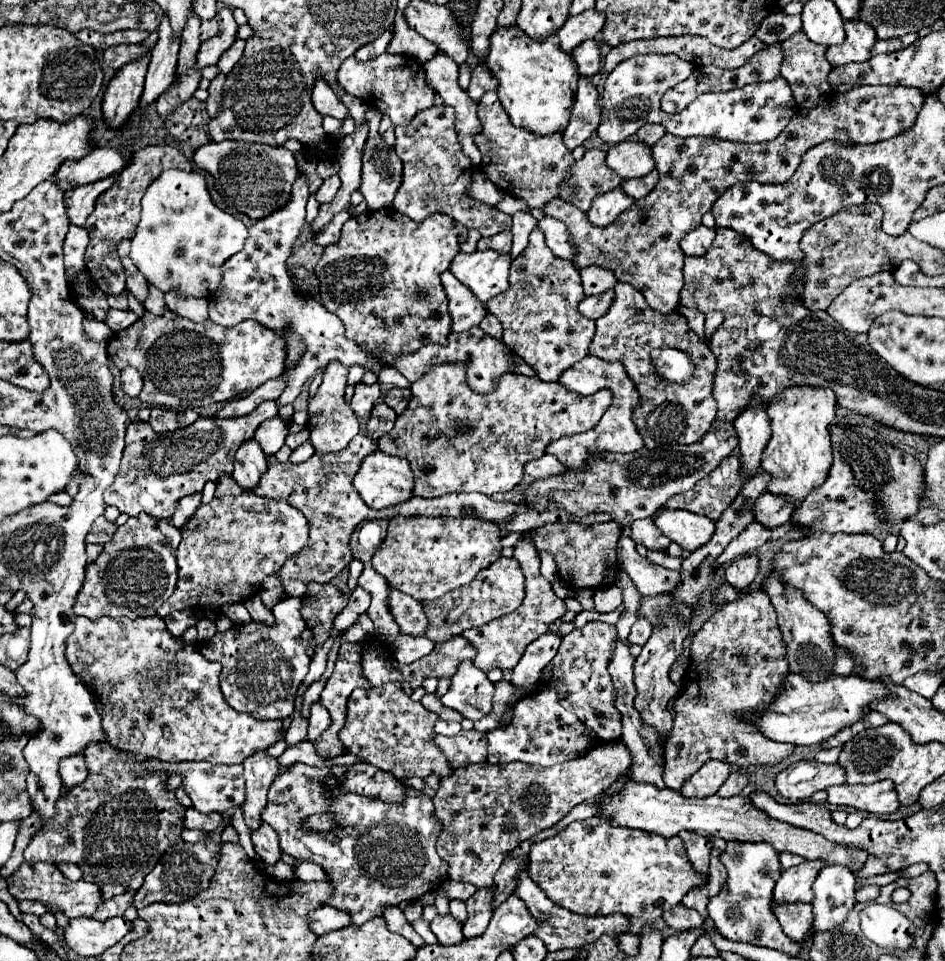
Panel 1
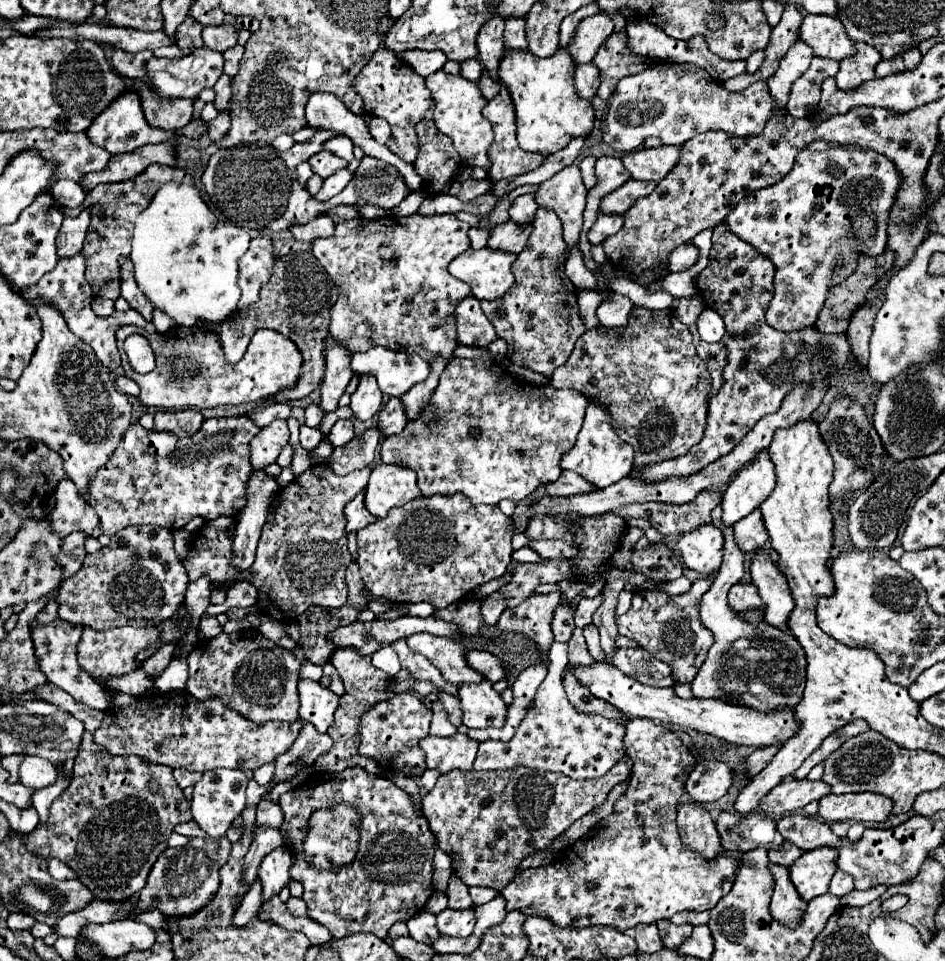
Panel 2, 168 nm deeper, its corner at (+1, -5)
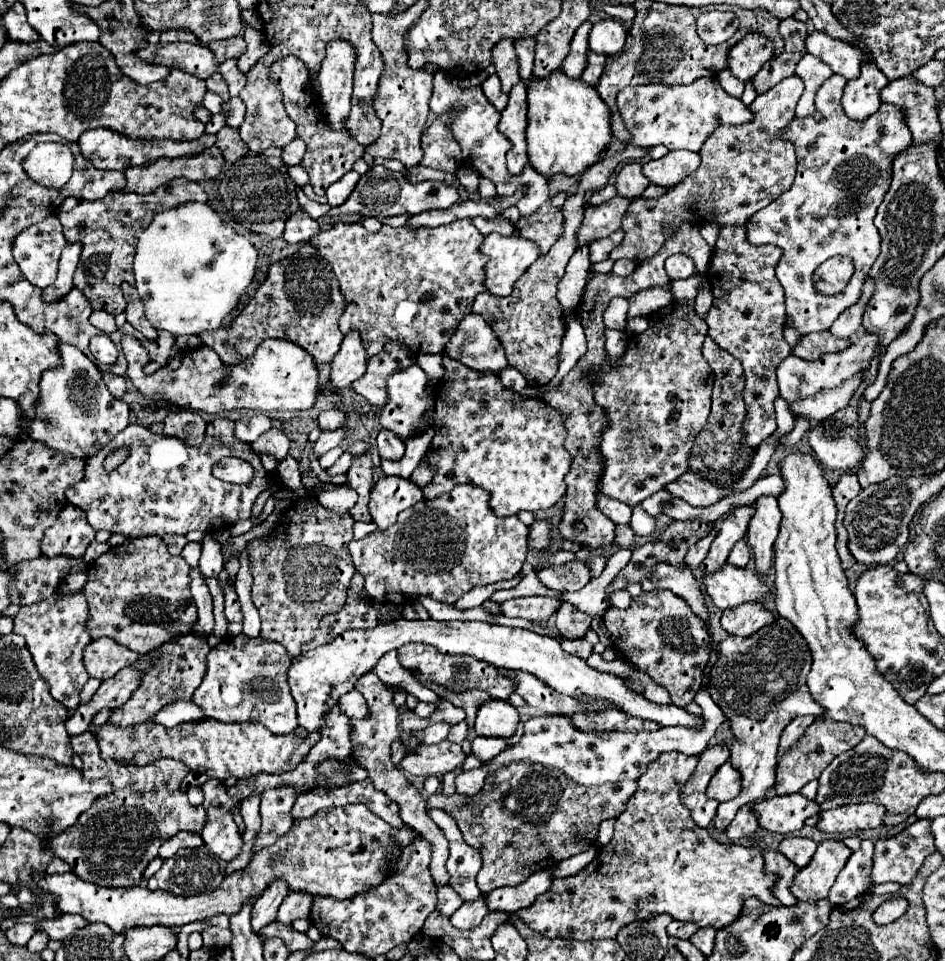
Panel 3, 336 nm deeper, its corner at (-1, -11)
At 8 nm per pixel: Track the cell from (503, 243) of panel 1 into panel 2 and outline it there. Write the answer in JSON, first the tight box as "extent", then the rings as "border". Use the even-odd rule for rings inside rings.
{"extent":[488,221,532,253],"border":[[[508,221],[508,223],[496,225],[492,229],[490,239],[488,239],[488,247],[510,251],[510,253],[520,253],[528,243],[530,233],[532,233],[532,223],[516,225],[514,221]]]}

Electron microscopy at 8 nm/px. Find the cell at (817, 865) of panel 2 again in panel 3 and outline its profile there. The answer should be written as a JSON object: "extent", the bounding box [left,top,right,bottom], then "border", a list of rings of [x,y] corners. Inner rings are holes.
{"extent":[790,841,852,901],"border":[[[822,841],[812,861],[796,873],[790,891],[798,901],[826,899],[850,853],[852,851],[842,841]]]}

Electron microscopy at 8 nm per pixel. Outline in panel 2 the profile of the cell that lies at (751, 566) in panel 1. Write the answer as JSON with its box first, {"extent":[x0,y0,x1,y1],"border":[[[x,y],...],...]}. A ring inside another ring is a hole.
{"extent":[728,583,766,613],"border":[[[736,583],[728,593],[728,603],[734,613],[744,613],[748,609],[766,609],[764,601],[758,595],[758,589],[752,583]]]}

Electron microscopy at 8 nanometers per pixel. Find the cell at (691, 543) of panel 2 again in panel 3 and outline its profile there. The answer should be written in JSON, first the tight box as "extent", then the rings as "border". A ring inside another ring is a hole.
{"extent":[700,561,768,611],"border":[[[728,561],[718,571],[704,571],[700,583],[722,611],[744,601],[762,601],[768,597],[768,585],[762,577],[746,567],[734,567]]]}

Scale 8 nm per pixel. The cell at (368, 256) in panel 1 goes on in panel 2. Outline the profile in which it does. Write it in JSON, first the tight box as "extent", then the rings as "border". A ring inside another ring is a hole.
{"extent":[312,213,472,361],"border":[[[418,213],[410,217],[386,217],[386,219],[354,219],[338,221],[334,235],[312,243],[314,257],[326,267],[334,279],[340,297],[330,309],[330,335],[336,341],[348,345],[354,353],[368,351],[370,345],[382,345],[388,349],[416,353],[424,361],[432,361],[436,355],[450,357],[456,349],[456,305],[472,295],[470,285],[448,273],[450,261],[470,247],[468,223],[462,223],[454,215],[422,217]]]}

